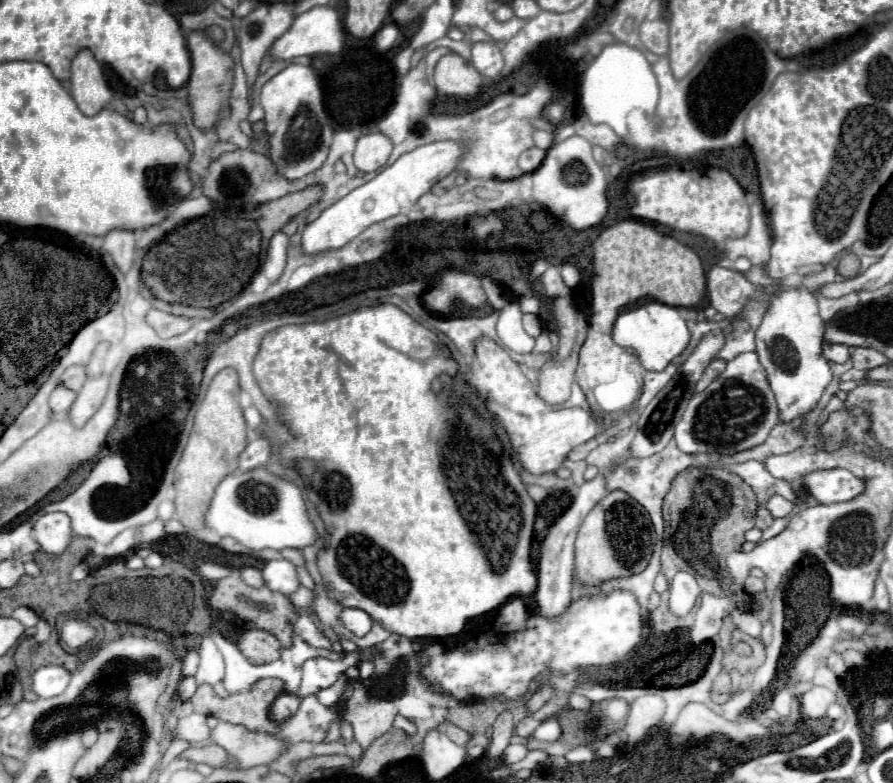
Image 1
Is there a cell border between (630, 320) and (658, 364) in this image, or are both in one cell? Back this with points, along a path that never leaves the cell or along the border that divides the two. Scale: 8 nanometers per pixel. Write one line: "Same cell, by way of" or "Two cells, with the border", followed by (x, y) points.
Same cell, by way of (645, 342)

